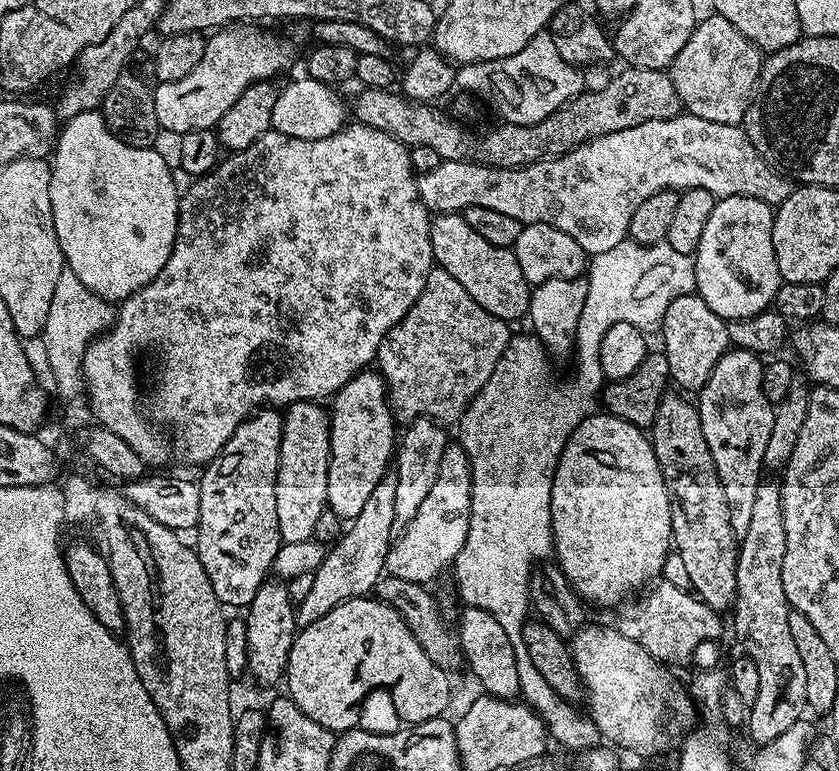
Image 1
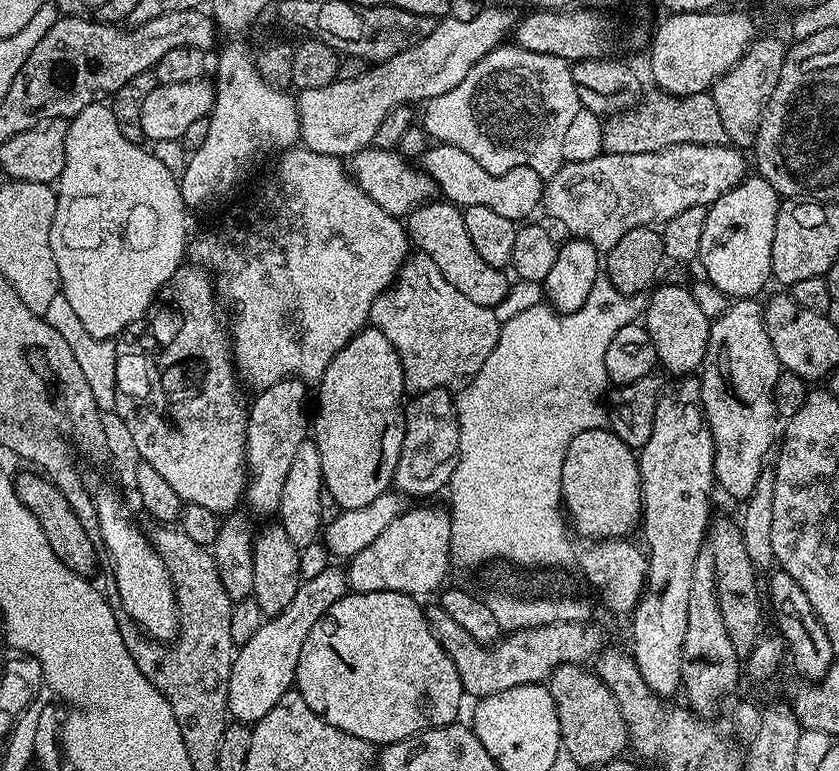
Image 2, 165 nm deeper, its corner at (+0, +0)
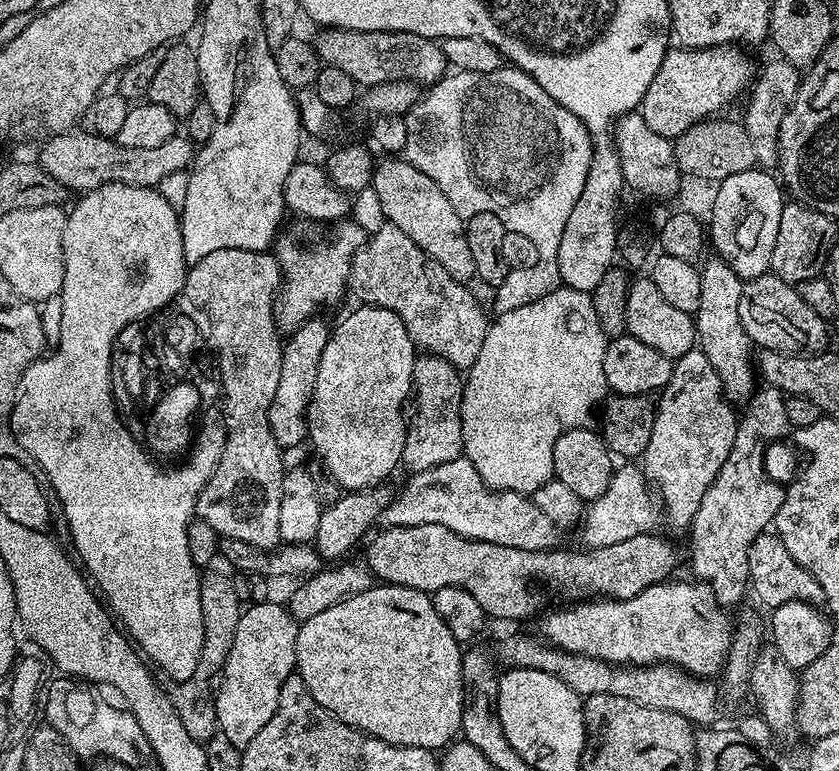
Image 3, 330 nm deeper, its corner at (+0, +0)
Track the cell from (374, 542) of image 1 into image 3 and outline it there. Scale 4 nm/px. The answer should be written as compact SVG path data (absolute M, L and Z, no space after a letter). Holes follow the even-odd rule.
M283 603L248 604L238 618L238 630L234 630L234 646L230 646L230 654L226 658L223 669L218 677L216 694L216 723L219 735L230 738L234 746L241 750L274 718L274 710L278 710L278 693L282 691L282 682L293 675L296 666L296 629L298 622Z

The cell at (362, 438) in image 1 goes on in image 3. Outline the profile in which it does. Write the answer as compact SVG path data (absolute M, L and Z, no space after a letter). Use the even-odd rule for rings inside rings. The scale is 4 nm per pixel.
M373 304L356 306L356 309L341 322L340 325L333 327L328 333L326 350L322 350L322 362L318 362L318 382L314 382L314 394L308 407L308 435L307 439L312 440L316 447L316 452L320 455L320 460L324 463L323 470L329 477L338 483L341 489L355 490L358 488L374 488L385 483L384 480L397 467L402 464L402 450L406 442L406 401L409 399L412 390L412 375L414 374L414 362L418 355L418 349L413 344L410 334L406 334L406 326L402 326L402 318L394 314L394 310L379 308Z

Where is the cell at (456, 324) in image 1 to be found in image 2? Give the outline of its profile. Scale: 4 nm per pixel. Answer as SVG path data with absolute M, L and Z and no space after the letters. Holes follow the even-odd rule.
M419 250L413 251L400 267L396 283L370 306L368 318L371 327L386 334L386 338L390 338L390 346L396 348L402 362L404 387L412 394L439 388L465 388L474 378L474 374L482 370L486 358L490 358L490 350L498 346L501 325L495 317L494 308L478 306L470 302L470 298L465 298L459 290L454 290L454 286L450 286L450 282L442 278L442 270L438 270L438 266L430 262L428 255Z

